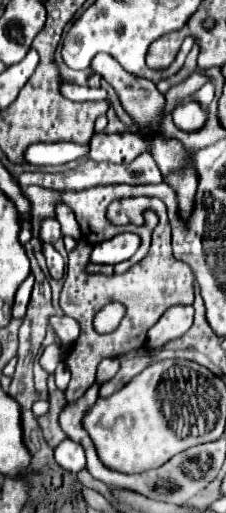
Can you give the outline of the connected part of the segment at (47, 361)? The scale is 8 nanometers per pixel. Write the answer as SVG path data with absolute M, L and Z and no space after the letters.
M56 343L48 345L39 358L40 365L49 374L54 374L55 369L57 368L62 358L61 346L60 348L56 348L56 346L59 345Z

